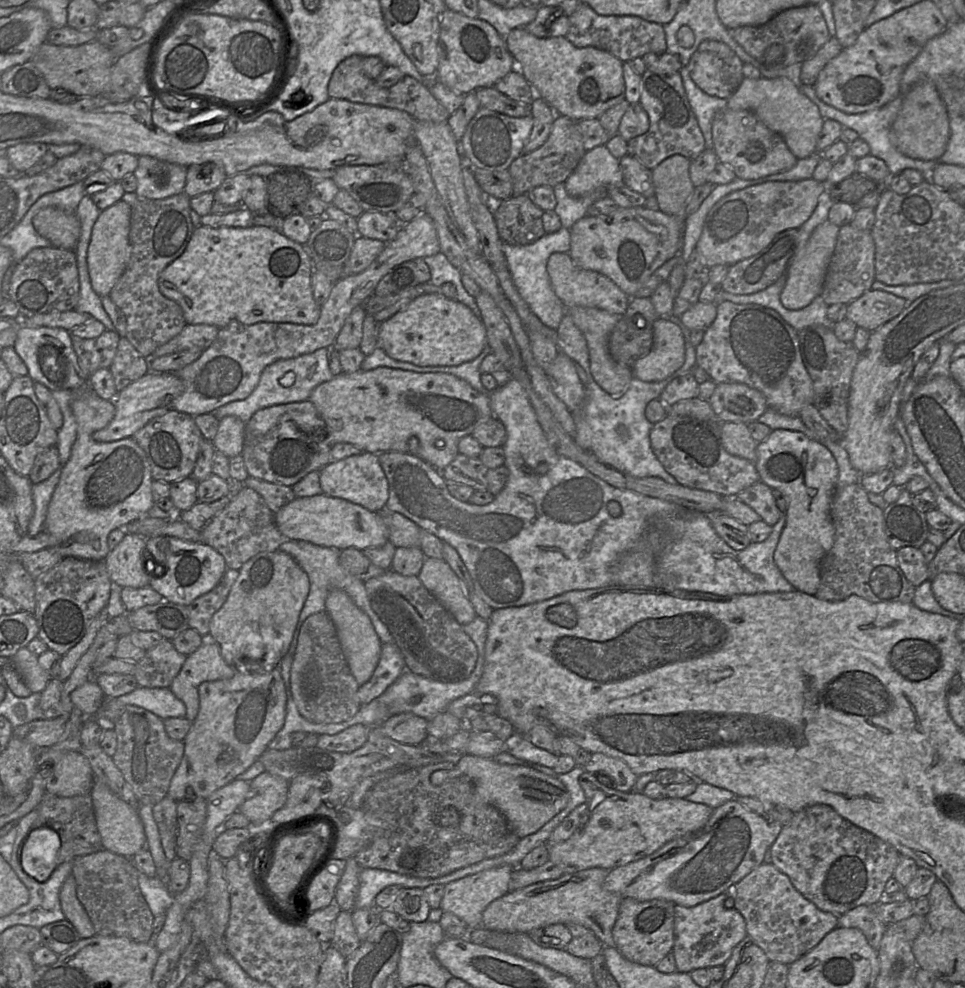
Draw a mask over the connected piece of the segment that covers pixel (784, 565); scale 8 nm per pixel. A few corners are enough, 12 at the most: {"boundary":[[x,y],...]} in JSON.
{"boundary":[[777,429],[758,444],[764,484],[789,498],[774,562],[815,595],[835,540],[837,462]]}

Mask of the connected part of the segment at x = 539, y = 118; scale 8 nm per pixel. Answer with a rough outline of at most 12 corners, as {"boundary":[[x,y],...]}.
{"boundary":[[540,96],[530,104],[533,128],[522,153],[547,140],[556,114]]}

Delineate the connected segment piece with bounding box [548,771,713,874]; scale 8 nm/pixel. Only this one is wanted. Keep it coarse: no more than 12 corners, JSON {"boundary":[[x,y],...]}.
{"boundary":[[601,784],[548,848],[564,874],[640,860],[701,829],[713,809]]}

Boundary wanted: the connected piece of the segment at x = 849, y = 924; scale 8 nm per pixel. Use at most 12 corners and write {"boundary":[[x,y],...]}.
{"boundary":[[875,905],[840,915],[838,926],[861,930],[878,951],[888,925]]}

